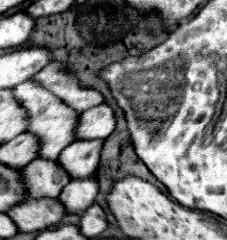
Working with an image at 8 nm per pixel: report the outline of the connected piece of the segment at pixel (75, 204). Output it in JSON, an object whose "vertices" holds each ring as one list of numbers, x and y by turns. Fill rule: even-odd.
{"vertices":[[92,175,86,179,72,179,58,197,66,201,68,213,84,213,88,205,94,203,98,191,100,191,98,177]]}

